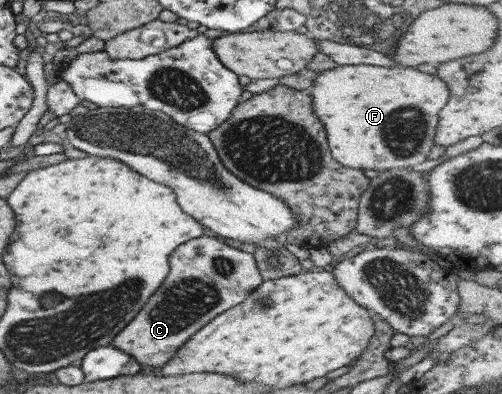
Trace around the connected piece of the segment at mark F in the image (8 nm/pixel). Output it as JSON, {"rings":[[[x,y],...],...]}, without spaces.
{"rings":[[[339,65],[318,72],[315,83],[308,89],[313,97],[313,113],[325,125],[329,151],[349,169],[407,168],[423,163],[435,145],[434,137],[439,111],[449,99],[447,85],[429,73],[405,67],[371,67],[371,65]]]}

